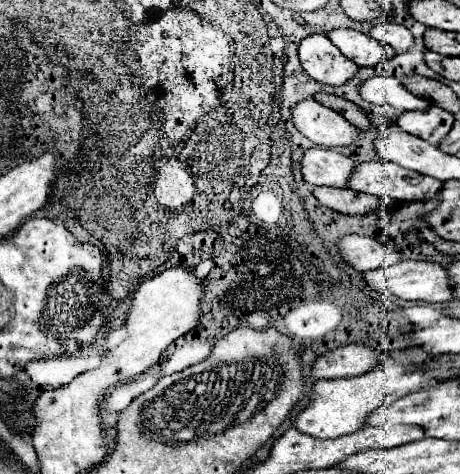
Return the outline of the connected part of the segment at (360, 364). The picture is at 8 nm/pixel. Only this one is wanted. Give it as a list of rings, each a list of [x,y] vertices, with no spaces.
[[[344,345],[332,349],[316,359],[312,365],[312,377],[316,379],[338,379],[338,377],[356,377],[368,373],[376,367],[378,353],[366,345]]]

